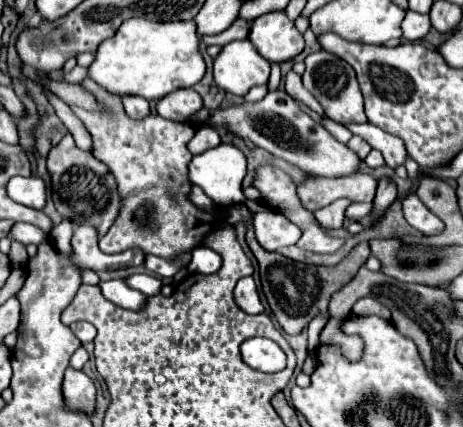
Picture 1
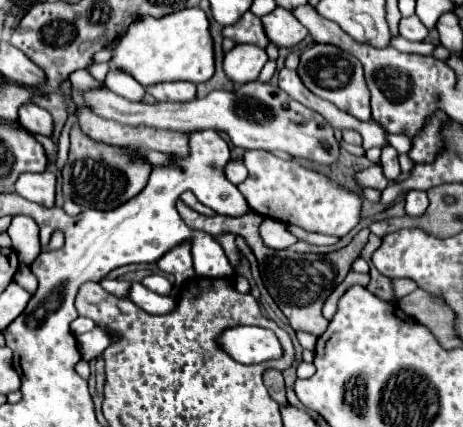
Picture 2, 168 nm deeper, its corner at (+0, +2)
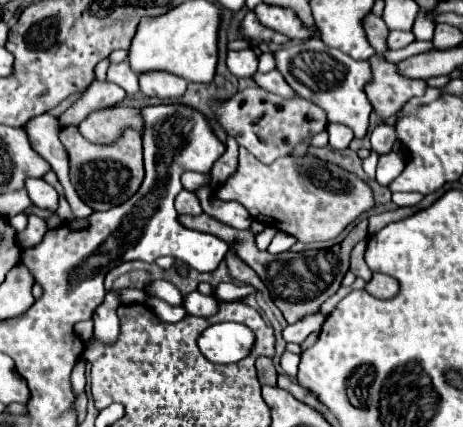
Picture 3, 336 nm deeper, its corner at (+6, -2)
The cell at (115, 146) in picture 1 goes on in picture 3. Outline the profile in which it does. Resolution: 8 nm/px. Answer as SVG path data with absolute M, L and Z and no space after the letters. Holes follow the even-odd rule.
M116 104L112 108L94 110L80 122L80 132L86 140L106 144L112 140L112 136L122 134L126 126L134 126L138 132L142 132L142 116L140 110L132 106Z

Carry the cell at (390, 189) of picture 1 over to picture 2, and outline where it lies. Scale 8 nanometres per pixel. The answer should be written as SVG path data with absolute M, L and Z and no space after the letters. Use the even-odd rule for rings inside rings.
M388 146L388 150L382 150L382 170L384 170L384 176L388 178L388 182L396 182L398 176L400 176L400 166L398 166L398 152Z

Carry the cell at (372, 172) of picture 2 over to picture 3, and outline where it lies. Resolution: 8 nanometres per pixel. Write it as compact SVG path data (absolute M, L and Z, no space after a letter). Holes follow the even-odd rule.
M388 152L388 154L382 154L380 160L378 160L378 168L376 168L376 180L380 184L390 184L402 170L404 170L404 158L396 152Z

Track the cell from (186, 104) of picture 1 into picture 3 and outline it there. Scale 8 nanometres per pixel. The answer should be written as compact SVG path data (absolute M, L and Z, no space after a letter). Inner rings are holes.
M152 70L152 72L142 72L138 74L140 80L140 92L144 96L158 96L158 98L178 98L186 90L186 80L178 78L174 74L162 72L162 70Z

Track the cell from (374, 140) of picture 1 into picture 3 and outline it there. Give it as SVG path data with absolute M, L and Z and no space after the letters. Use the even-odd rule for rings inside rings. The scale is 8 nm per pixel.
M272 70L272 72L268 72L268 74L256 72L252 78L254 78L254 82L256 82L260 88L264 88L264 90L268 90L268 92L274 92L274 94L284 96L284 98L292 98L292 96L294 96L294 90L290 90L290 86L286 86L286 80L280 82L282 76L278 74L278 70Z

